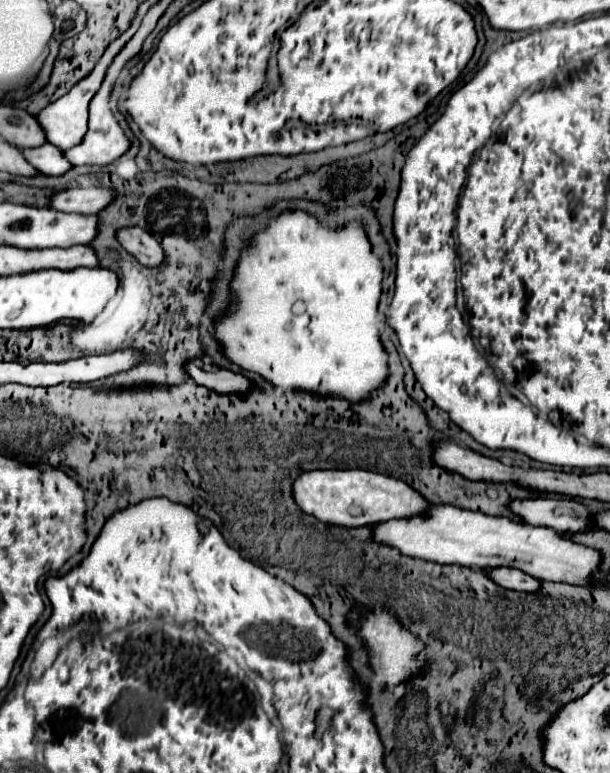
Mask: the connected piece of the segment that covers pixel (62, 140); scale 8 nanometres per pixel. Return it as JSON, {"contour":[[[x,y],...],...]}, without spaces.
{"contour":[[[137,8],[135,18],[131,20],[131,26],[129,26],[125,32],[121,32],[121,34],[107,46],[107,50],[103,52],[103,56],[99,58],[99,62],[95,64],[95,68],[89,72],[89,76],[85,76],[83,80],[79,80],[63,98],[55,100],[53,104],[49,104],[47,108],[43,108],[43,110],[35,116],[37,122],[41,124],[43,132],[45,132],[45,138],[47,138],[49,144],[57,146],[59,150],[69,150],[71,146],[77,146],[77,144],[83,140],[83,134],[87,132],[87,106],[89,106],[89,98],[93,98],[95,90],[99,90],[101,80],[103,80],[103,76],[105,76],[105,70],[107,70],[109,62],[111,62],[113,56],[125,46],[125,42],[135,34],[135,30],[137,30],[139,24],[141,24],[141,18],[143,18],[143,14],[139,14],[139,8]]]}

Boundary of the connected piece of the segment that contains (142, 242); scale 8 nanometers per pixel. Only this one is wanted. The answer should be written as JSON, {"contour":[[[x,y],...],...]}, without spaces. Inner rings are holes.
{"contour":[[[119,228],[117,230],[119,244],[133,254],[143,266],[159,266],[163,262],[163,250],[159,242],[141,228]]]}

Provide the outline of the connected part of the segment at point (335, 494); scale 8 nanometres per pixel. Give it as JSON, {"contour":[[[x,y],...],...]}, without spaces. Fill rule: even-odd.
{"contour":[[[309,470],[297,476],[293,482],[293,500],[297,506],[315,516],[321,522],[329,522],[345,528],[359,528],[377,522],[387,522],[393,518],[405,518],[427,508],[427,502],[419,498],[405,482],[391,476],[375,474],[369,470]]]}

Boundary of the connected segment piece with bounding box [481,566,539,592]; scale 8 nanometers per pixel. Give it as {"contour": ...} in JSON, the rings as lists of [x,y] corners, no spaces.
{"contour":[[[481,568],[485,570],[487,578],[491,578],[495,584],[509,588],[509,590],[521,590],[521,592],[535,592],[539,588],[539,580],[531,578],[529,574],[523,574],[517,568]]]}

